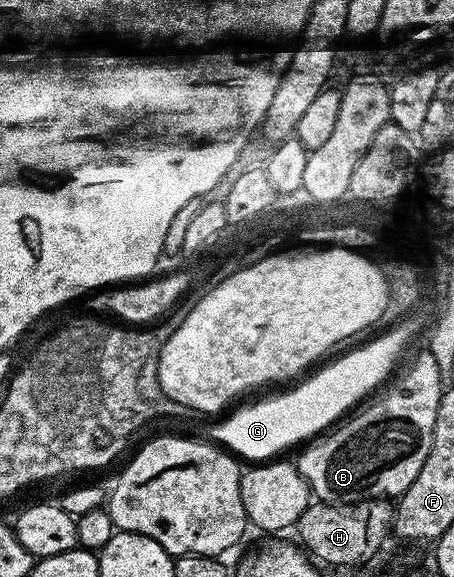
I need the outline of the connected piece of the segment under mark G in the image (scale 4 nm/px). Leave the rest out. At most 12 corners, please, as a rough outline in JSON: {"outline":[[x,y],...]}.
{"outline":[[402,321],[213,439],[260,462],[321,435],[387,378]]}

